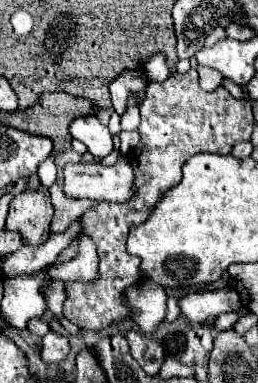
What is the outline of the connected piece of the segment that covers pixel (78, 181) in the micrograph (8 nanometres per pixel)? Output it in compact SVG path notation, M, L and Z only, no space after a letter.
M124 160L114 166L66 164L64 194L68 198L94 198L100 202L128 202L134 198L134 172Z

